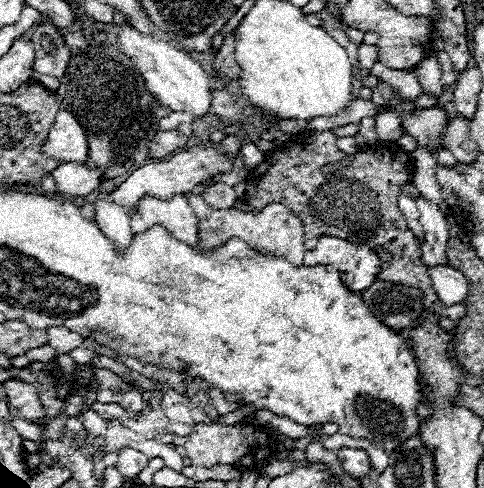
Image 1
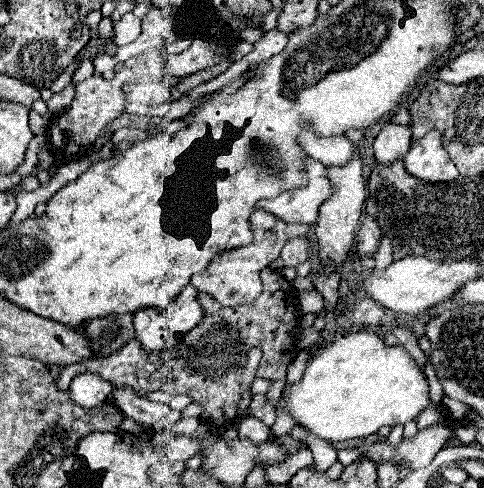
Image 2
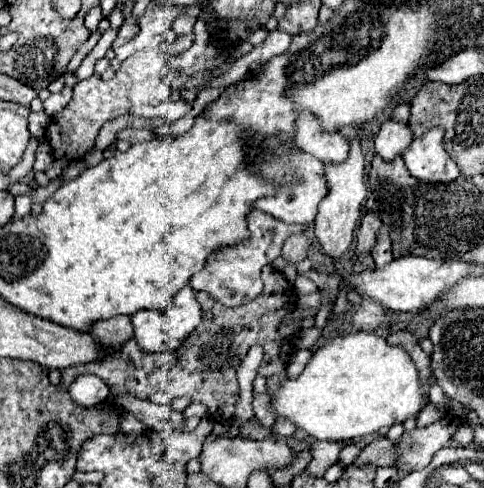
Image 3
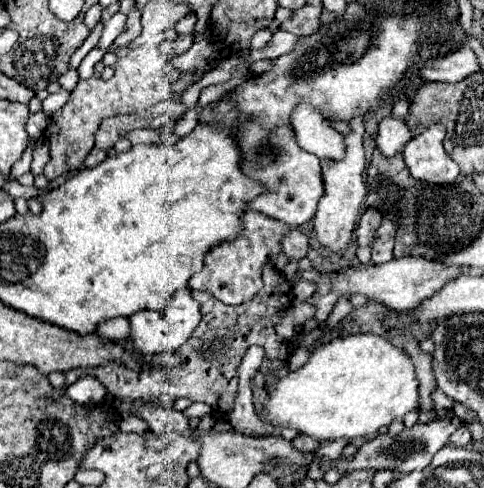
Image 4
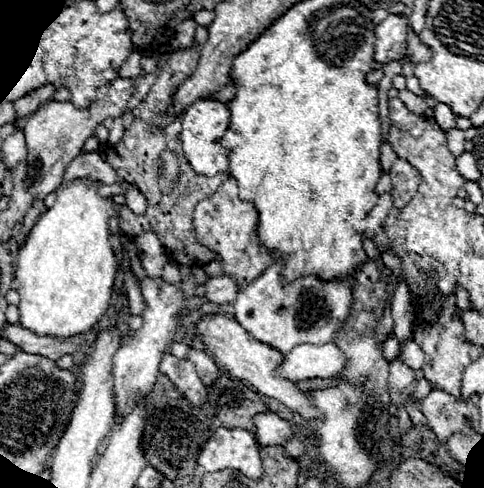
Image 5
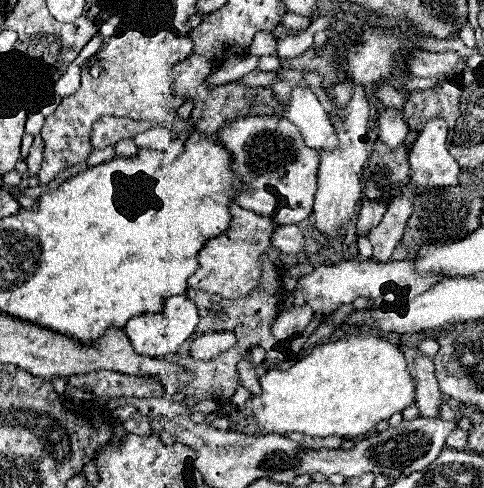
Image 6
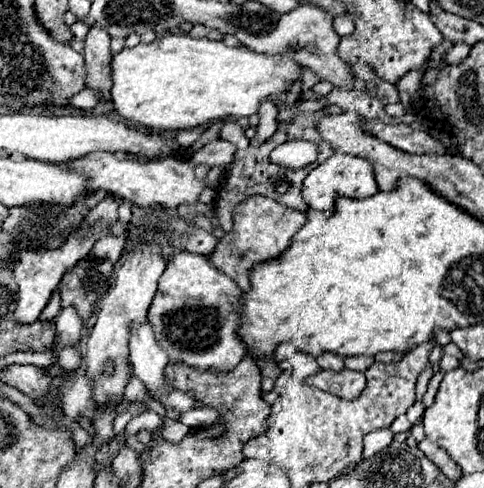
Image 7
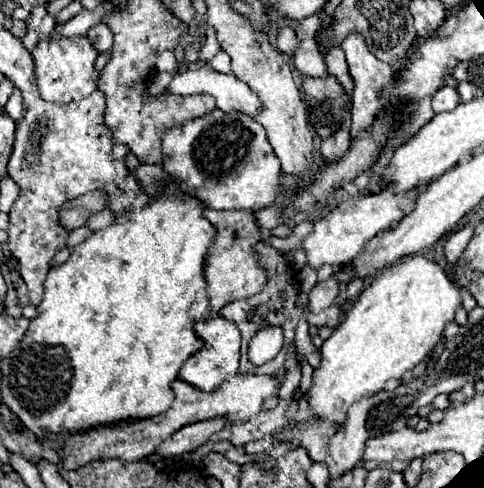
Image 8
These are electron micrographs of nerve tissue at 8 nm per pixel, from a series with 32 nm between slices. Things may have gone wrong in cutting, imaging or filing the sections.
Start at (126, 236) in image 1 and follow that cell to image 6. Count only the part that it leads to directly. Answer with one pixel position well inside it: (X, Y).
(305, 112)

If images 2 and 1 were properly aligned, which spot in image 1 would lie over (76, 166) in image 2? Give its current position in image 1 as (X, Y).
(275, 425)

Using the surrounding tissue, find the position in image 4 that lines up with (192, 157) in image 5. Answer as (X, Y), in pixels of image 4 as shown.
(188, 328)

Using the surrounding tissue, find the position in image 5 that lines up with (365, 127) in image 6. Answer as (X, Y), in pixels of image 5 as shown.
(289, 407)

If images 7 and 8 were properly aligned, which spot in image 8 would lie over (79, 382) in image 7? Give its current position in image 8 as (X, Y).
(268, 32)

